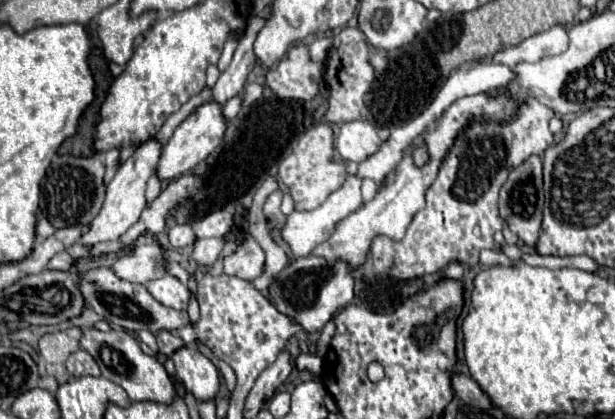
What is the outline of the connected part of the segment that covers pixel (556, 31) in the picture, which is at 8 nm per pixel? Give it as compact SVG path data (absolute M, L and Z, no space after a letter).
M552 26L546 32L534 34L530 38L526 38L522 44L506 48L502 52L496 52L492 56L492 60L496 60L498 64L518 64L520 60L524 62L536 62L542 60L544 56L556 56L560 52L564 52L568 48L568 32L564 26Z

